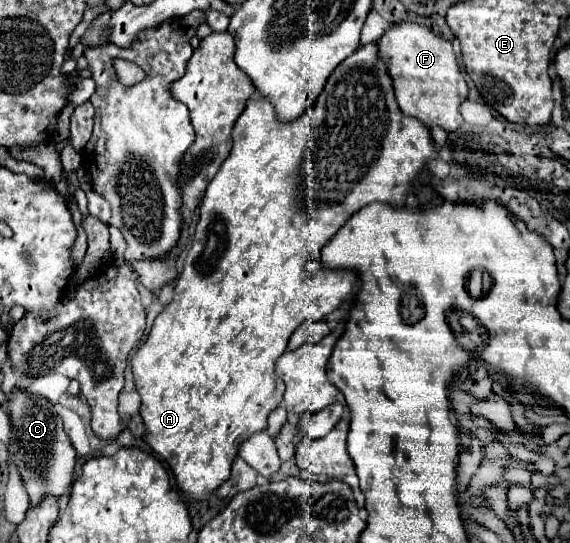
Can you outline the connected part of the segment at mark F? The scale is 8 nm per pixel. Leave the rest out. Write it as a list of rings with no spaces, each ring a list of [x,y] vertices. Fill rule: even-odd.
[[[396,21],[378,41],[378,57],[386,65],[386,73],[392,77],[394,95],[404,115],[420,119],[424,125],[440,125],[444,131],[454,131],[462,125],[458,111],[460,103],[468,95],[466,81],[460,73],[452,43],[434,35],[428,27]]]

